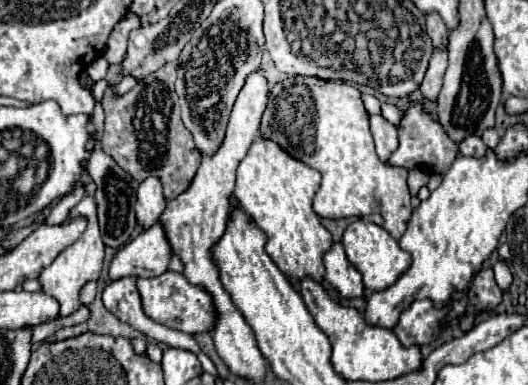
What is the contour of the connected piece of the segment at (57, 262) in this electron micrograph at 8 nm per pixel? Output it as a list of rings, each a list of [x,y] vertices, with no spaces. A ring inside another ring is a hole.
[[[88,183],[86,185],[88,189],[88,195],[70,211],[70,217],[76,217],[76,215],[84,215],[88,219],[88,227],[86,231],[80,235],[80,239],[66,247],[54,261],[52,265],[48,265],[38,281],[42,285],[42,293],[54,297],[58,303],[60,303],[60,317],[68,317],[72,313],[76,313],[82,305],[80,301],[80,291],[82,287],[90,281],[90,279],[98,279],[100,277],[100,271],[102,271],[102,263],[104,263],[104,243],[100,239],[100,231],[98,231],[98,219],[96,219],[96,203],[94,203],[94,183]]]

